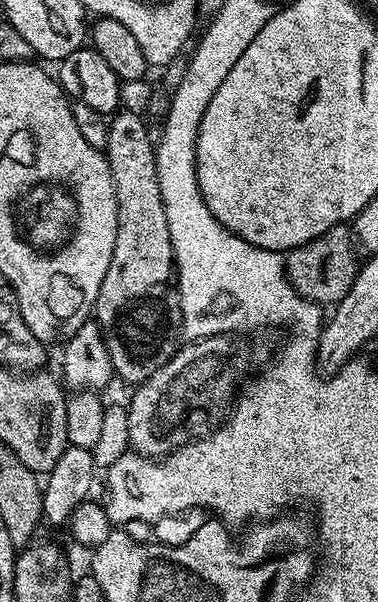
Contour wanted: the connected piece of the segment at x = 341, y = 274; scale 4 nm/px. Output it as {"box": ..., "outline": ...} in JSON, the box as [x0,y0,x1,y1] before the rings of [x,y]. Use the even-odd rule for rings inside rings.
{"box":[285,225,360,304],"outline":[[[349,225],[333,226],[308,244],[300,244],[285,255],[286,279],[302,298],[319,304],[336,304],[352,288],[360,265],[359,247]]]}

